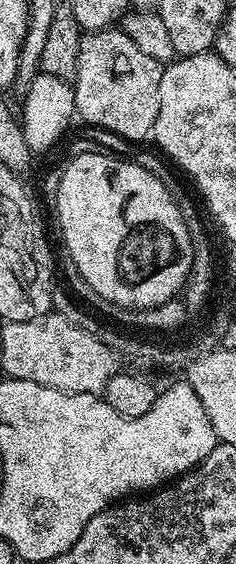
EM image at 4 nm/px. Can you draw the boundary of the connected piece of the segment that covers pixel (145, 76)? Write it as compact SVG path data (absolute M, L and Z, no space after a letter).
M105 29L103 31L94 31L85 34L80 40L80 52L78 53L78 69L76 70L76 78L74 86L76 89L76 115L84 118L83 121L90 127L101 127L107 131L113 131L116 135L122 136L123 139L129 141L147 140L152 133L152 126L158 117L158 85L162 81L162 73L164 67L154 57L150 57L150 53L142 53L142 49L138 49L138 45L134 45L134 41L130 41L130 37L122 29Z

